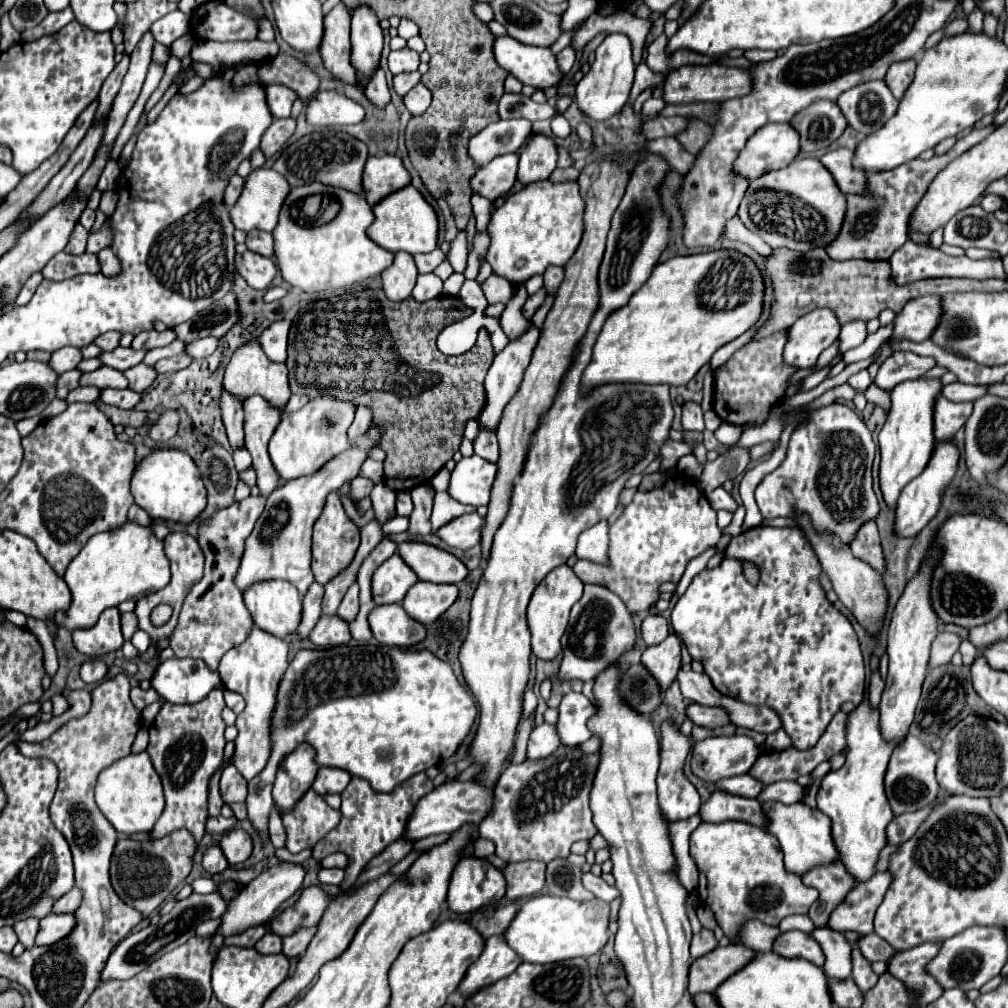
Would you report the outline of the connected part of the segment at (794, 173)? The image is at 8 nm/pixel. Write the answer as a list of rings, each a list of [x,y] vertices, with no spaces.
[[[807,157],[753,179],[739,207],[739,217],[747,229],[761,235],[773,249],[789,247],[795,251],[809,251],[815,247],[825,249],[833,243],[841,231],[845,213],[847,199],[833,175],[819,159]]]

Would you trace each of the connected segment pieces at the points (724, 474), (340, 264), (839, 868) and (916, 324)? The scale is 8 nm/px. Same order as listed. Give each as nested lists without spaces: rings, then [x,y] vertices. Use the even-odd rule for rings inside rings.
[[[697,443],[693,447],[693,455],[703,463],[703,475],[699,479],[699,487],[703,489],[705,495],[709,495],[713,489],[723,485],[723,481],[735,479],[737,475],[741,475],[747,469],[747,463],[751,461],[749,449],[745,447],[733,447],[709,463],[705,459],[707,449],[703,447],[703,443]]]
[[[309,183],[301,187],[293,187],[289,195],[283,201],[279,223],[273,229],[273,251],[275,251],[275,263],[279,267],[279,273],[283,281],[287,281],[291,287],[299,287],[305,293],[345,287],[357,281],[363,281],[367,277],[377,277],[381,271],[385,271],[393,263],[393,253],[379,247],[367,237],[367,227],[373,223],[373,211],[371,205],[365,201],[363,195],[353,195],[343,189],[327,187],[323,183]],[[315,193],[333,193],[339,201],[341,209],[337,217],[323,225],[307,225],[301,223],[297,213],[301,211],[301,205],[305,197]]]
[[[833,861],[805,871],[803,883],[819,891],[819,899],[809,909],[809,917],[815,923],[815,927],[827,927],[833,907],[837,907],[837,903],[841,903],[841,899],[855,885],[853,877],[845,871],[841,861]]]
[[[923,295],[911,299],[901,315],[895,317],[895,331],[897,339],[911,339],[911,341],[925,341],[933,335],[943,315],[943,297],[941,295]]]

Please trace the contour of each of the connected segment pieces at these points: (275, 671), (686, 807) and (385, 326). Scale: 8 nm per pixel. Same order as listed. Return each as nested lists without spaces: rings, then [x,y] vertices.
[[[253,627],[249,641],[245,641],[241,647],[233,647],[231,651],[227,651],[219,665],[219,675],[225,689],[239,693],[247,703],[245,711],[237,715],[235,725],[239,729],[239,735],[235,739],[235,755],[233,755],[235,767],[247,781],[251,781],[265,769],[267,759],[271,755],[271,719],[277,705],[277,689],[287,671],[285,655],[287,645],[283,639],[269,635],[259,627]]]
[[[671,721],[663,723],[663,741],[661,741],[661,767],[659,767],[659,777],[657,777],[657,787],[659,787],[659,807],[665,811],[669,821],[681,821],[697,815],[701,801],[697,789],[687,781],[683,775],[683,763],[689,753],[689,737],[681,735],[679,729],[673,727]]]
[[[365,289],[335,295],[307,303],[299,309],[289,331],[289,385],[293,393],[305,393],[307,397],[335,395],[337,399],[349,399],[355,405],[369,405],[373,419],[385,427],[381,449],[387,451],[385,459],[385,483],[393,491],[411,491],[415,485],[427,483],[461,447],[465,423],[469,419],[479,421],[485,407],[485,375],[493,361],[493,345],[487,329],[479,331],[475,347],[461,357],[445,357],[437,351],[435,339],[441,329],[461,317],[473,313],[463,305],[459,297],[437,297],[425,303],[407,297],[401,303],[389,303],[383,289]]]

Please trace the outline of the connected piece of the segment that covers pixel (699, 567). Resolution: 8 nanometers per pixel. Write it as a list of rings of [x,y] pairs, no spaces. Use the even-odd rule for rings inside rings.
[[[711,549],[711,551],[707,551],[701,559],[689,561],[689,567],[685,569],[685,573],[683,573],[683,577],[681,577],[679,585],[677,585],[677,591],[675,591],[677,595],[683,595],[683,593],[685,593],[685,589],[687,589],[687,587],[689,587],[689,583],[693,581],[693,577],[695,577],[697,573],[701,573],[701,571],[707,567],[707,561],[709,561],[715,553],[717,553],[717,551],[713,551],[713,549]]]

